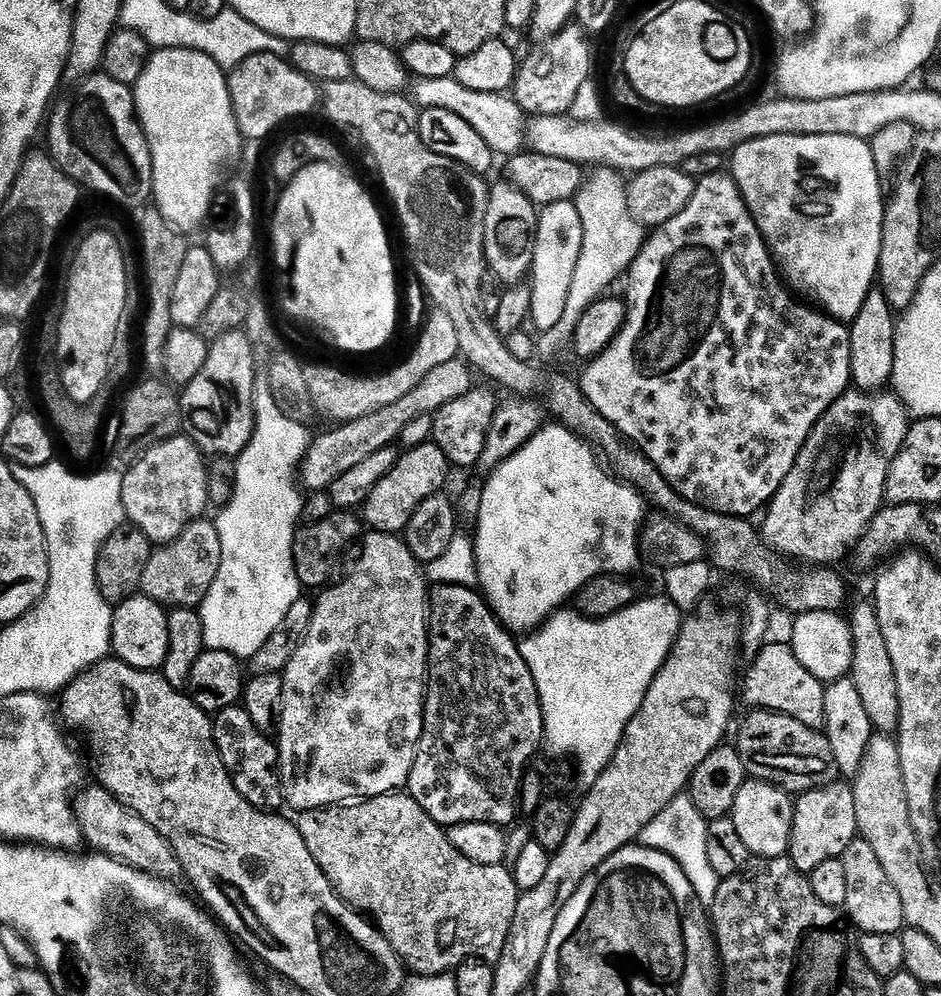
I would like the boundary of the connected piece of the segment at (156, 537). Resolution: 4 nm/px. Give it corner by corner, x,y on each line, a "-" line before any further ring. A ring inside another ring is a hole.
177,434
162,441
161,444
155,444
141,460
136,461
123,473
122,506
127,523
133,528
142,530
142,534
146,534
146,538
150,538
156,546
171,542
190,522
201,519
207,513
204,511
210,508
205,453
195,439
185,436

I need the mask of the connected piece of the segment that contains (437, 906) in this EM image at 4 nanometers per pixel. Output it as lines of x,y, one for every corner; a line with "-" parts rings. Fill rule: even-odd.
389,794
386,796
370,796
367,800
361,800
359,802
352,803
342,803
342,804
333,804
330,808
315,808
314,810
310,810
309,812
299,813
298,816
298,827
300,829
300,833
302,834
302,838
306,842
306,846
310,850
310,854
314,854
314,862
318,862
318,866
324,873
326,874
326,878
331,882
333,888
336,889
337,892
340,893
340,896
343,900
347,900
349,904
352,905
353,908
359,910
364,914
371,914
374,917
375,923
378,925
381,932
384,933
384,937
390,941
390,943
394,946
394,950
400,955
401,961
409,969
413,968
413,973
416,976
442,976
445,975
449,970
454,970
462,963
463,960
486,960
489,962
495,962
499,960
502,953
504,953
504,949
508,946
508,936
512,933
512,923
514,922
514,914
518,910
518,902
521,898
520,887
516,884
516,879
512,876
511,867
505,866
504,864
495,864
494,866
482,866
482,862
470,862
470,858
466,858
466,854
462,854
458,850
454,850
454,846
448,840
447,833
445,829
441,827
441,825
436,824
434,822
434,818
430,818
430,814
426,814
426,810
422,810
422,806
418,806
418,802
414,797
407,794

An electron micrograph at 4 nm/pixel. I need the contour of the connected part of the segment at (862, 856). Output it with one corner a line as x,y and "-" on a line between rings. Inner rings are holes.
857,838
854,842
850,842
842,859
846,866
846,882
850,885
850,894
844,903
847,919
855,927
857,924
861,928
859,931
864,934
895,936
903,933
906,925
902,898
898,898
898,890
894,890
894,882
890,882
886,870
882,870
882,862
878,862
878,854
874,854
874,846
863,838

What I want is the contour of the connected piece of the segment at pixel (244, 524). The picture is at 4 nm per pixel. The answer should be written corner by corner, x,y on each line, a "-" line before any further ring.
257,375
256,429
252,441
235,461
236,485
232,497
227,505
219,509
220,517
214,520
218,538
222,538
222,566
218,566
218,578
214,578
210,594
206,594
198,609
204,627
205,649
226,650
235,656
250,658
262,650
262,642
266,642
266,638
270,638
270,634
282,626
282,618
286,618
290,606
302,598
302,585
296,573
292,547
301,523
300,511
304,508
301,489
296,481
299,466
304,461
310,443
310,435
304,428
307,427
301,421
287,416
278,402
274,402
267,375

